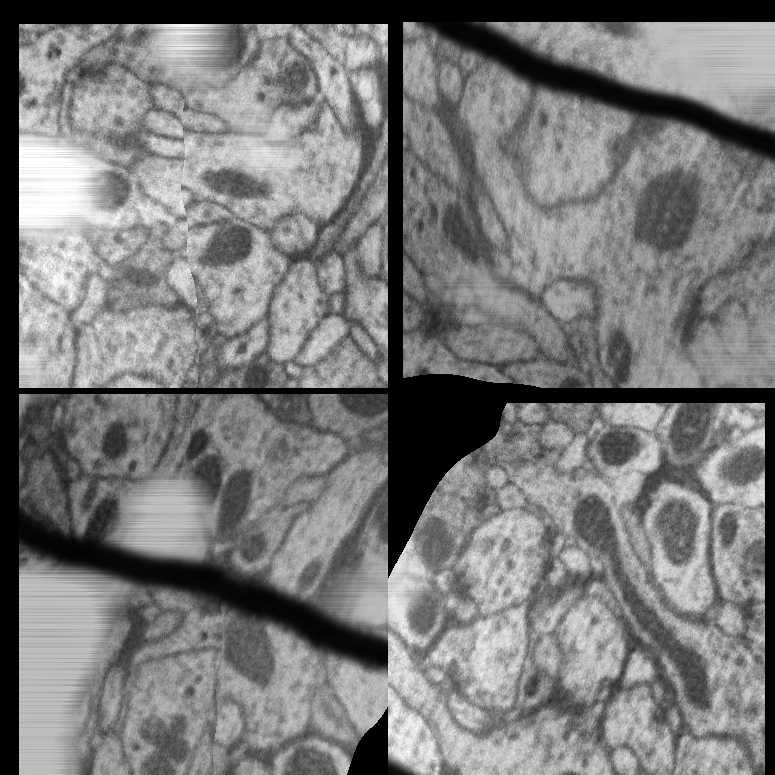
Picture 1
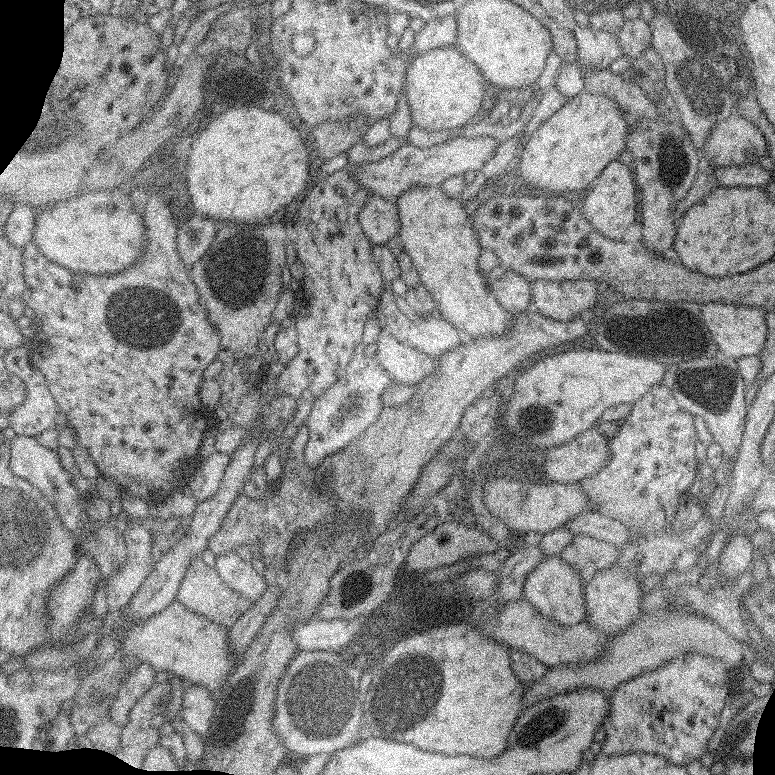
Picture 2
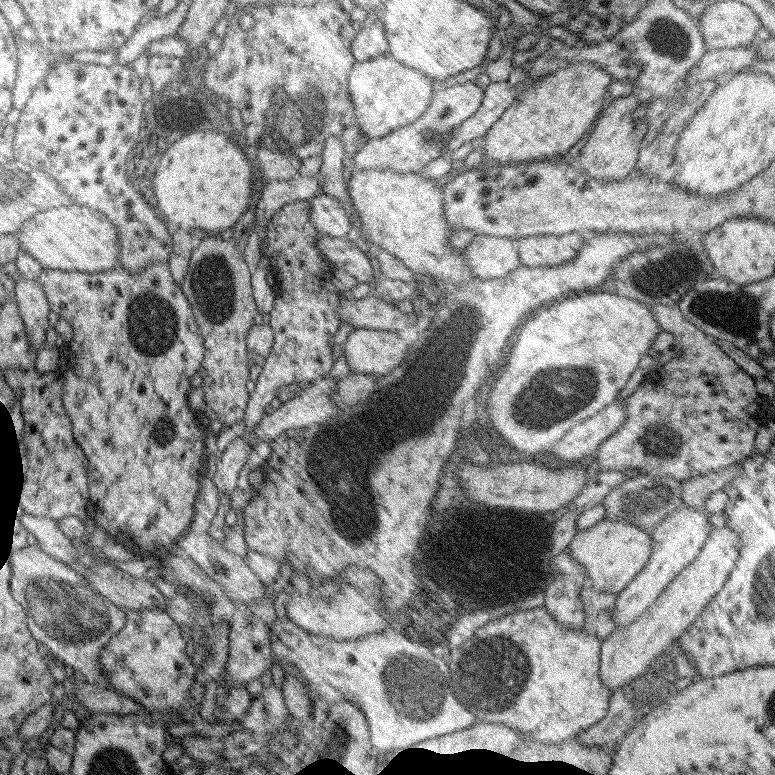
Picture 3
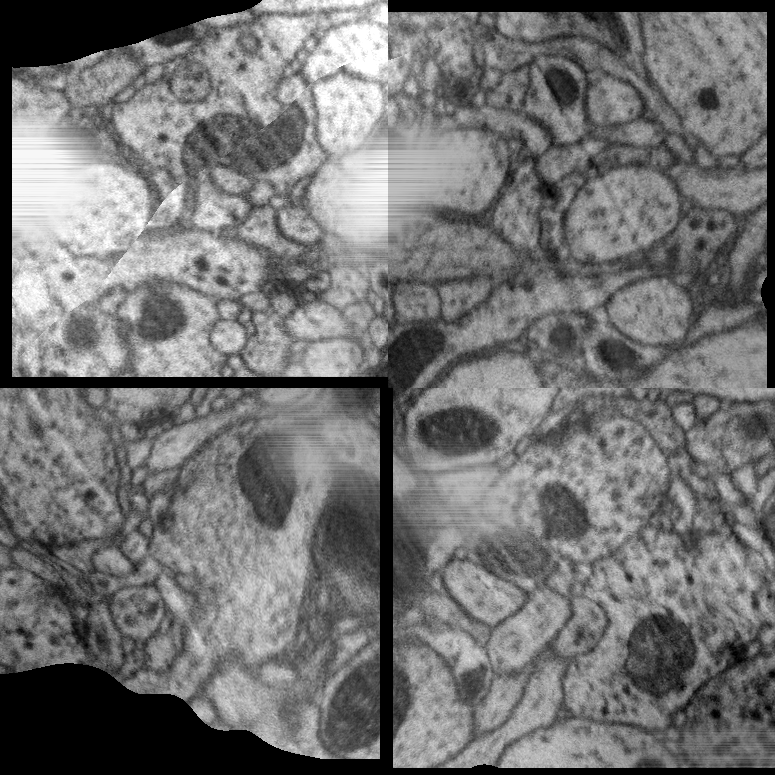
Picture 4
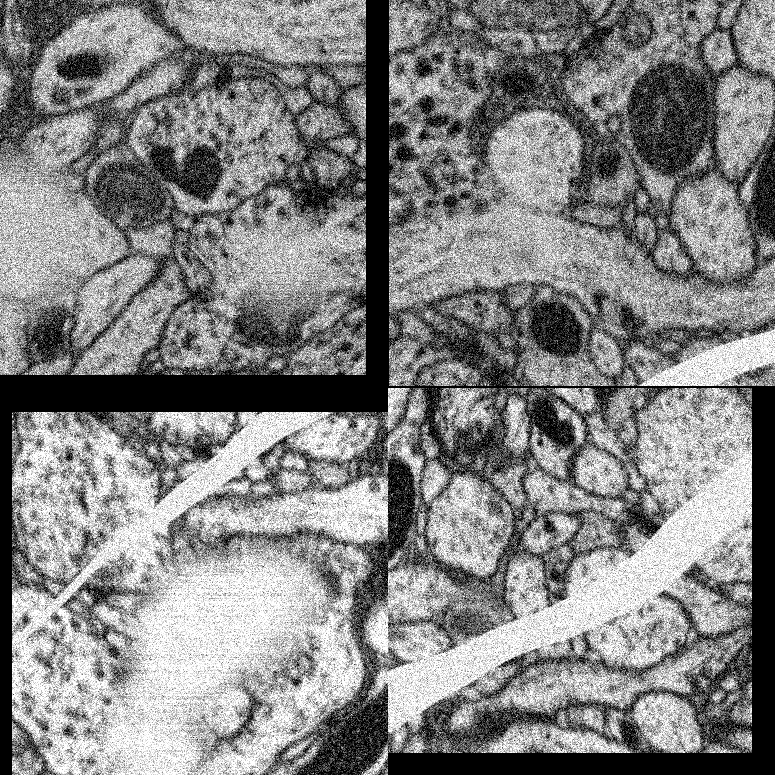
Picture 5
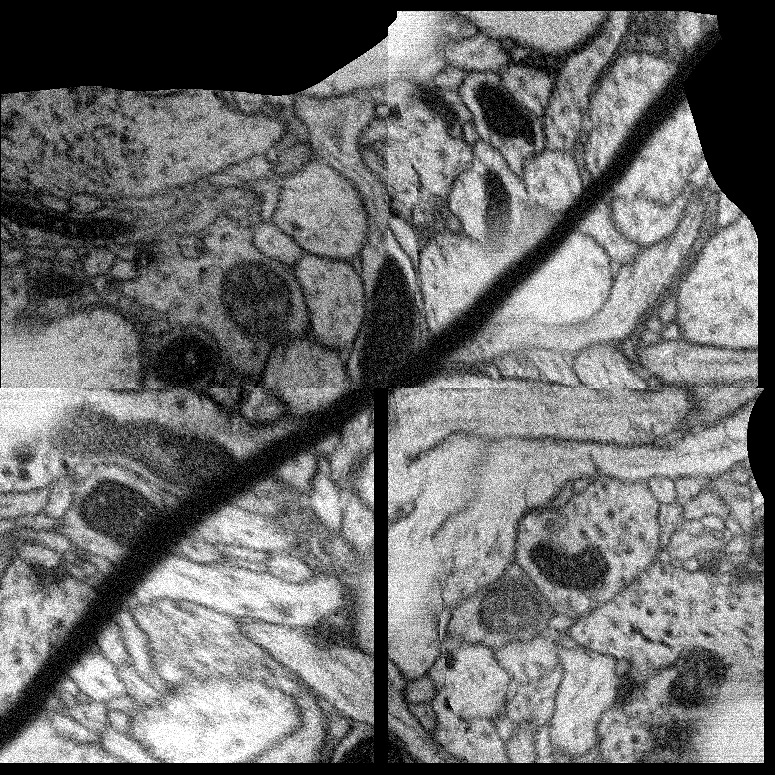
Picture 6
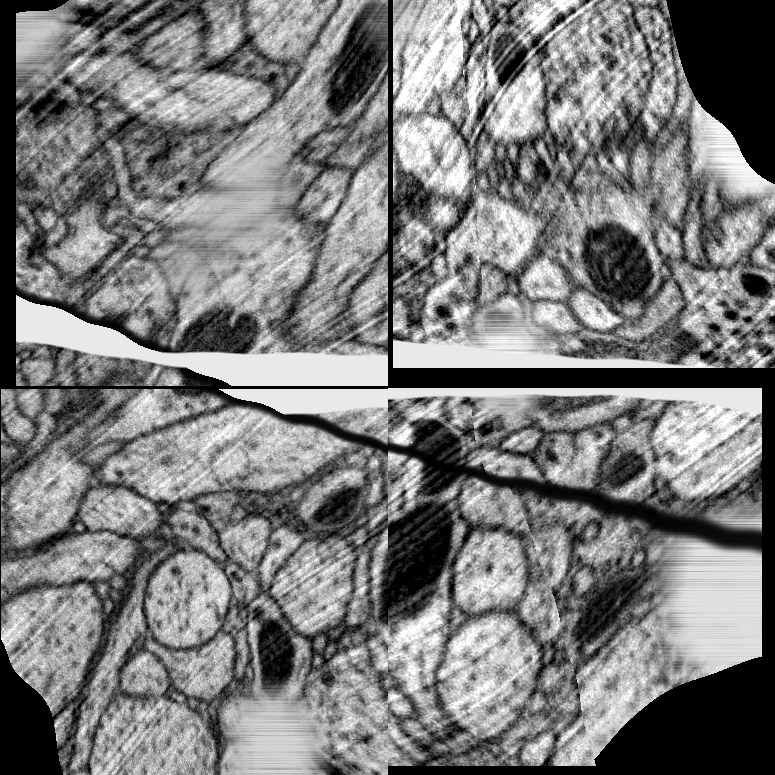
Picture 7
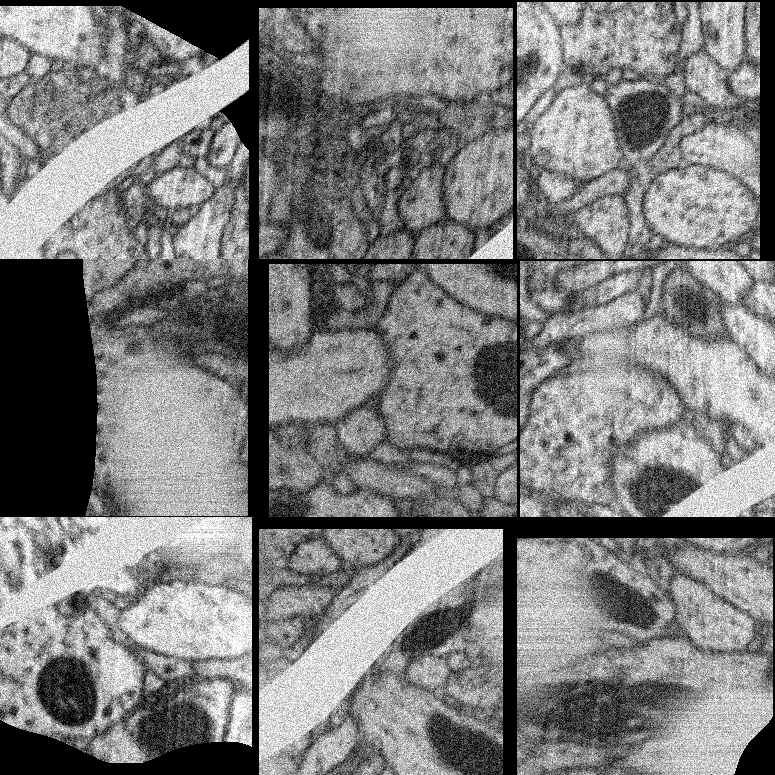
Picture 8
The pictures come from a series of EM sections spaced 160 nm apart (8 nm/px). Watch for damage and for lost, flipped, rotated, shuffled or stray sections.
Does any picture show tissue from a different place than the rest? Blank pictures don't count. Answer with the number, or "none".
1

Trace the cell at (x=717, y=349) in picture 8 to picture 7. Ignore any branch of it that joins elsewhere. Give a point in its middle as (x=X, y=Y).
(x=498, y=234)

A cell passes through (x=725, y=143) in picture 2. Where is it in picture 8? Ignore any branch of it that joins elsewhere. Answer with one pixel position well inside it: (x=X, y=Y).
(x=704, y=78)

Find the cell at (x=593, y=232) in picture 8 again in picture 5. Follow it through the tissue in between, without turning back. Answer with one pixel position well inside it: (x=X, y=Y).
(x=529, y=600)

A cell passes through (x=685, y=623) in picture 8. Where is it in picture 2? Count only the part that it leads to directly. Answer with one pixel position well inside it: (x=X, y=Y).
(x=740, y=330)

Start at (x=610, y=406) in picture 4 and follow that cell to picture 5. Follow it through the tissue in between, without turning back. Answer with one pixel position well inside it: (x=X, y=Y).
(x=331, y=168)

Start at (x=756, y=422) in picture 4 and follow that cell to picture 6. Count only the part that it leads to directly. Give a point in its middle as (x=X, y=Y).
(x=670, y=519)

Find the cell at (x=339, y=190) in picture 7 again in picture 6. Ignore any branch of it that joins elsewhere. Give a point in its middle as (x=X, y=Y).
(x=415, y=649)

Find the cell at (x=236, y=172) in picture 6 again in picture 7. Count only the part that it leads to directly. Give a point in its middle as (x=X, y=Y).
(x=533, y=751)

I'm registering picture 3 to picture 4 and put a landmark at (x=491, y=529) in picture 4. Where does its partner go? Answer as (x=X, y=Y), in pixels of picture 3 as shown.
(x=599, y=488)

